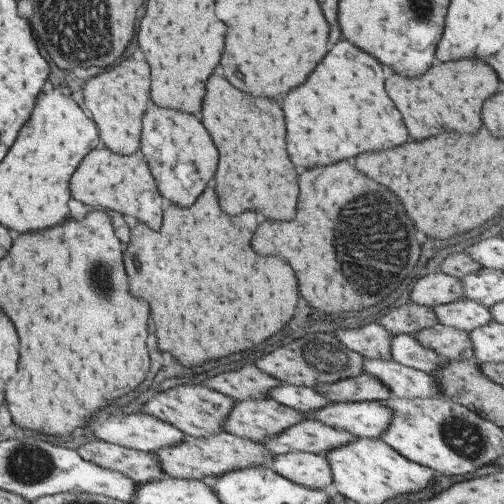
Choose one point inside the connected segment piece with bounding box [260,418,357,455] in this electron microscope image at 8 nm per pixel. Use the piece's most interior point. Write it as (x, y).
(312, 436)

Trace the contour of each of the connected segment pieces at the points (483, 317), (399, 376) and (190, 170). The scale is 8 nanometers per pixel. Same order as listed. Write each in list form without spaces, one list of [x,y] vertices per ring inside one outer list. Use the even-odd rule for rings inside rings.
[[[468,298],[433,309],[440,324],[466,332],[494,321],[489,307]]]
[[[365,359],[364,373],[384,383],[394,397],[431,399],[442,397],[437,378],[430,373],[404,366],[396,361]]]
[[[152,102],[144,116],[140,152],[156,180],[158,192],[182,208],[190,208],[196,202],[218,168],[218,150],[206,128],[194,116],[158,108]]]

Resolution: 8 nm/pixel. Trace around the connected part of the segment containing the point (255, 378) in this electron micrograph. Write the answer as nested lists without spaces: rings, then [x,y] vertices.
[[[244,366],[238,372],[214,376],[202,384],[233,398],[237,402],[250,399],[268,399],[271,397],[271,392],[282,382],[256,366]]]

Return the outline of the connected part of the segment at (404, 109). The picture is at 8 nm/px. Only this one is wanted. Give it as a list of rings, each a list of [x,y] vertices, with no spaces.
[[[458,60],[458,62],[432,66],[422,78],[414,78],[414,80],[402,78],[398,74],[392,74],[386,80],[386,92],[388,92],[390,100],[396,104],[396,108],[400,110],[400,114],[404,116],[404,124],[406,124],[406,128],[408,128],[408,132],[414,140],[424,140],[424,138],[430,138],[430,136],[438,136],[440,132],[448,132],[448,130],[454,130],[454,132],[460,132],[460,134],[478,132],[480,130],[482,104],[488,96],[494,96],[498,92],[498,88],[500,88],[500,80],[496,78],[494,70],[480,60]]]

